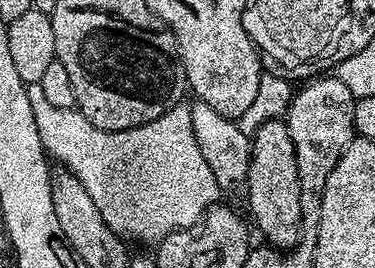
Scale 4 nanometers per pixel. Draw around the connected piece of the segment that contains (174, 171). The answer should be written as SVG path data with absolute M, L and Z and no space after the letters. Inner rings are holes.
M40 82L28 83L25 91L27 100L31 100L35 128L39 128L39 140L46 155L54 163L70 170L79 184L87 188L87 196L91 196L95 208L99 208L99 216L103 216L103 220L107 220L109 227L121 235L122 239L130 243L160 244L176 230L194 229L210 206L218 201L219 187L215 172L211 172L207 159L199 149L199 140L195 140L195 128L191 128L191 110L188 105L171 108L163 116L142 126L126 130L104 130L95 128L95 124L91 124L91 120L87 120L87 116L83 116L76 108L54 108L43 97Z

